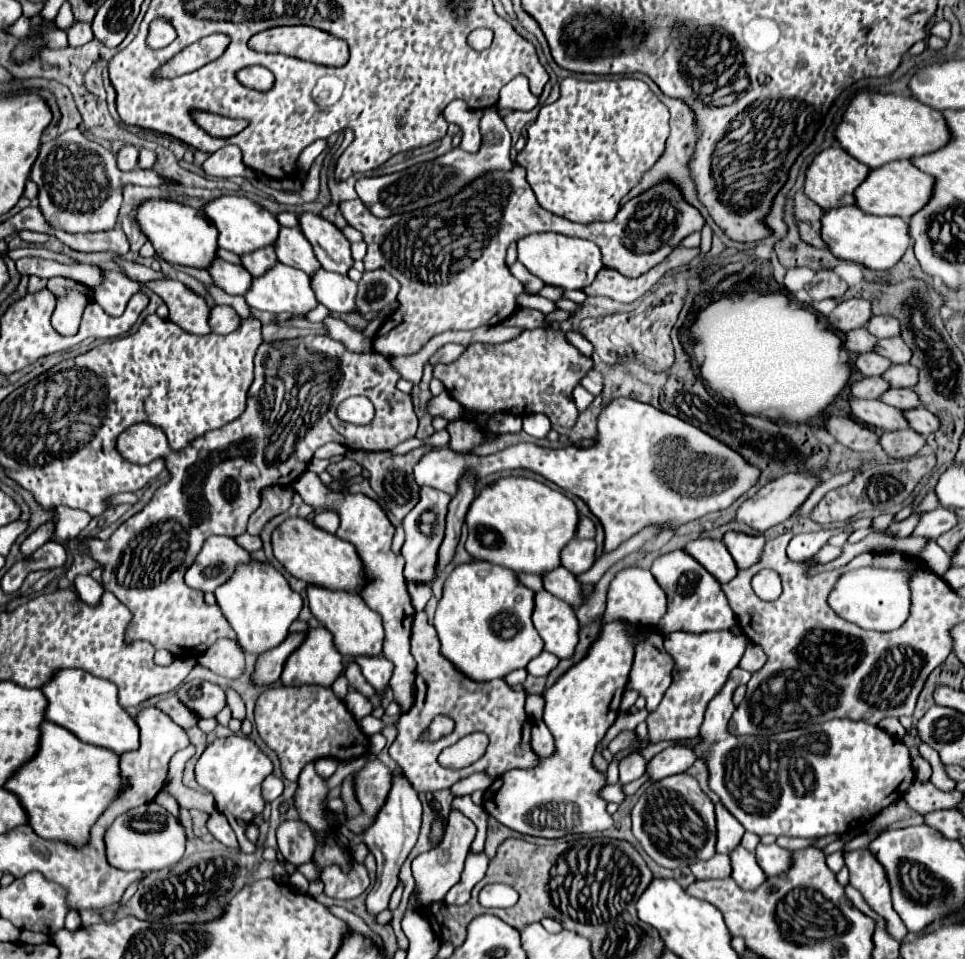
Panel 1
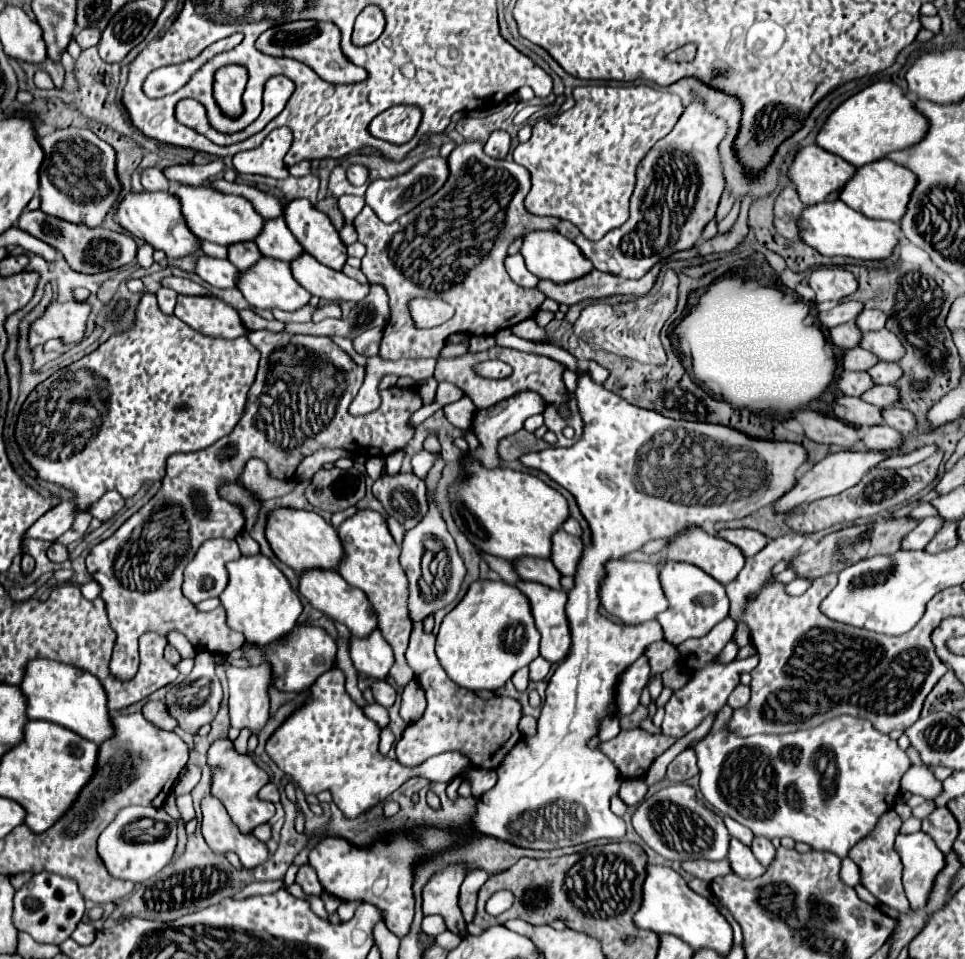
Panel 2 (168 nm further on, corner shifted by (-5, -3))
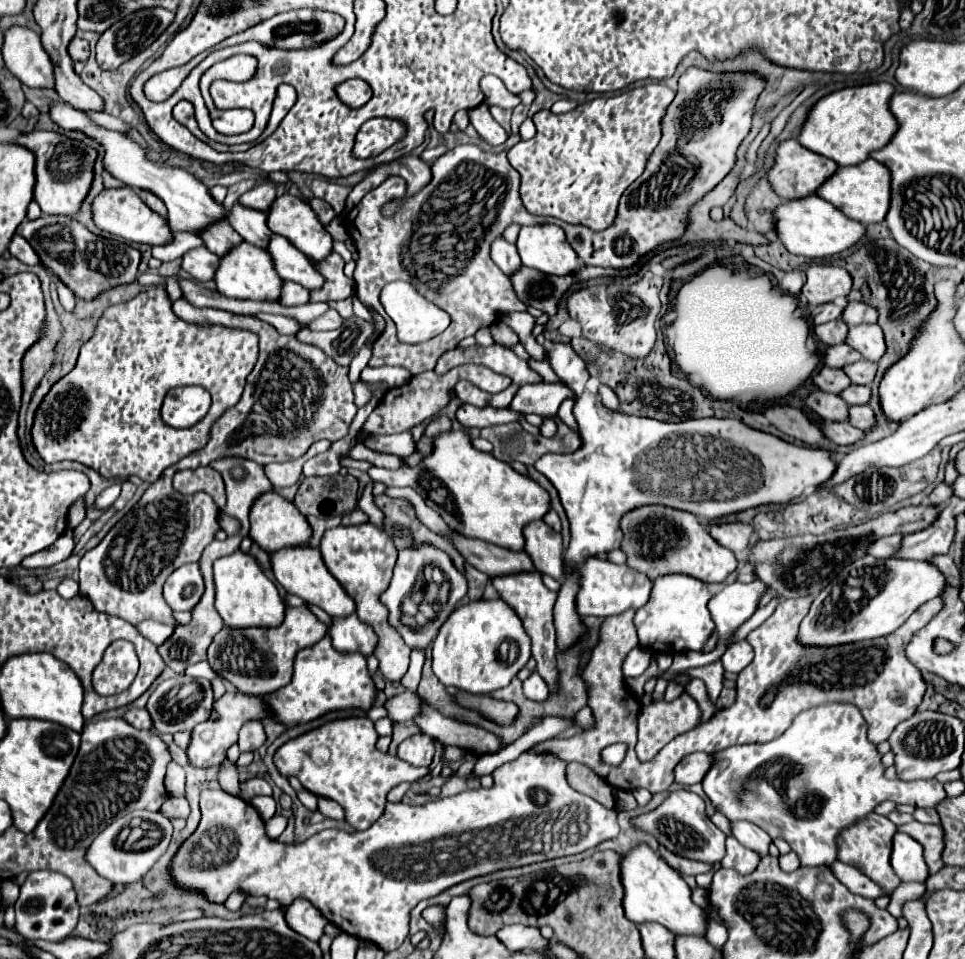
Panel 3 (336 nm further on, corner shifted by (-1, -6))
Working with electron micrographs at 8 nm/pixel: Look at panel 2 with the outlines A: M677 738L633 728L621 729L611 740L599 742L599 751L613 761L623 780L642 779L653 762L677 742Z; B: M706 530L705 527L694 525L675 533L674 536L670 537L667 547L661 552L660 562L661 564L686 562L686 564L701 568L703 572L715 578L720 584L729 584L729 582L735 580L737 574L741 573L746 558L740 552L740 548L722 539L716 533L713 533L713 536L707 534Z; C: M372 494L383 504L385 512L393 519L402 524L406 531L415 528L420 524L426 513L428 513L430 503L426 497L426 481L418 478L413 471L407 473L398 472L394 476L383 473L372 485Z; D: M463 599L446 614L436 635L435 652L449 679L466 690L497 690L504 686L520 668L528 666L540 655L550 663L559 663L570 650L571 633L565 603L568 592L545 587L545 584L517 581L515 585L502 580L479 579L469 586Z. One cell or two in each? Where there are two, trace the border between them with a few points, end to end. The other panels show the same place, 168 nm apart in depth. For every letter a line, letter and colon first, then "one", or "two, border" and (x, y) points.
A: one
B: one
C: one
D: two, border (514, 586), (528, 601), (530, 613), (539, 633), (540, 654)

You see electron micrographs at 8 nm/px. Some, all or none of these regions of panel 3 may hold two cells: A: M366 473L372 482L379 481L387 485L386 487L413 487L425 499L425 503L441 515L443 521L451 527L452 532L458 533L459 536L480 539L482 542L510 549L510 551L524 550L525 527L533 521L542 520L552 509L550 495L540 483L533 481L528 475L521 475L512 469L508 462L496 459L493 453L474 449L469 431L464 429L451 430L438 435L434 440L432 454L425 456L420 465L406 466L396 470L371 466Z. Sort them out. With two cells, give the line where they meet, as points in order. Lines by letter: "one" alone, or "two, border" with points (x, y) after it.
A: one

